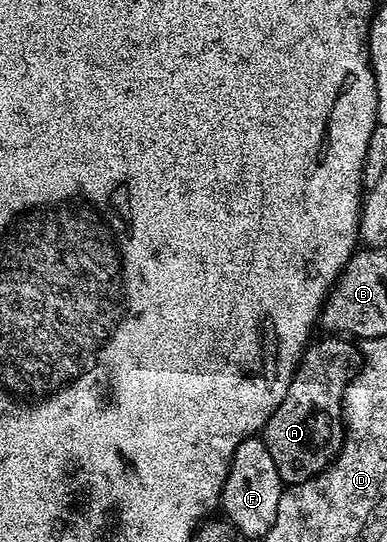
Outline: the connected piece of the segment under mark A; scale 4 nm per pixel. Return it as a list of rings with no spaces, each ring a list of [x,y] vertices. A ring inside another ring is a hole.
[[[337,334],[324,338],[326,340],[314,339],[306,347],[283,402],[279,402],[275,414],[271,414],[263,429],[267,451],[285,486],[298,484],[324,472],[337,459],[345,442],[342,415],[345,387],[360,365],[361,353],[352,339]]]

